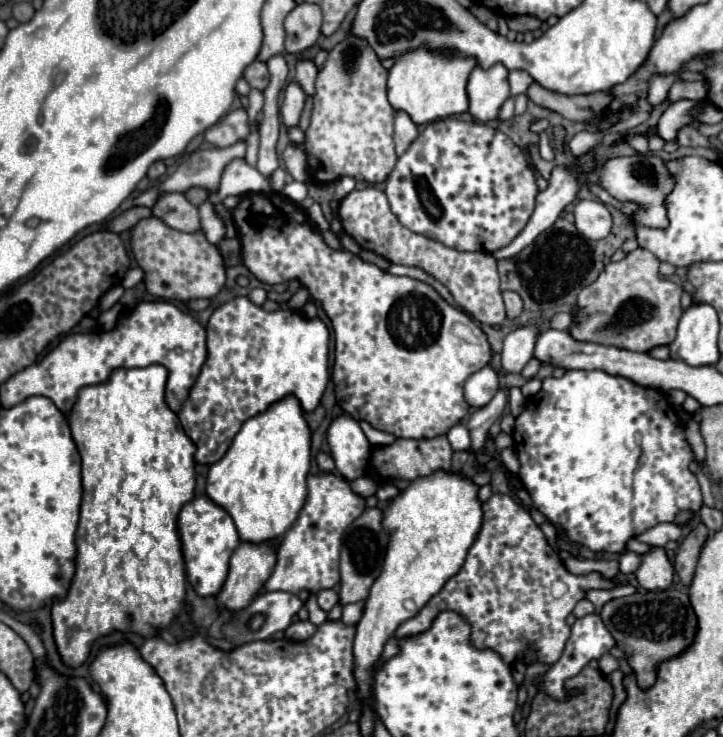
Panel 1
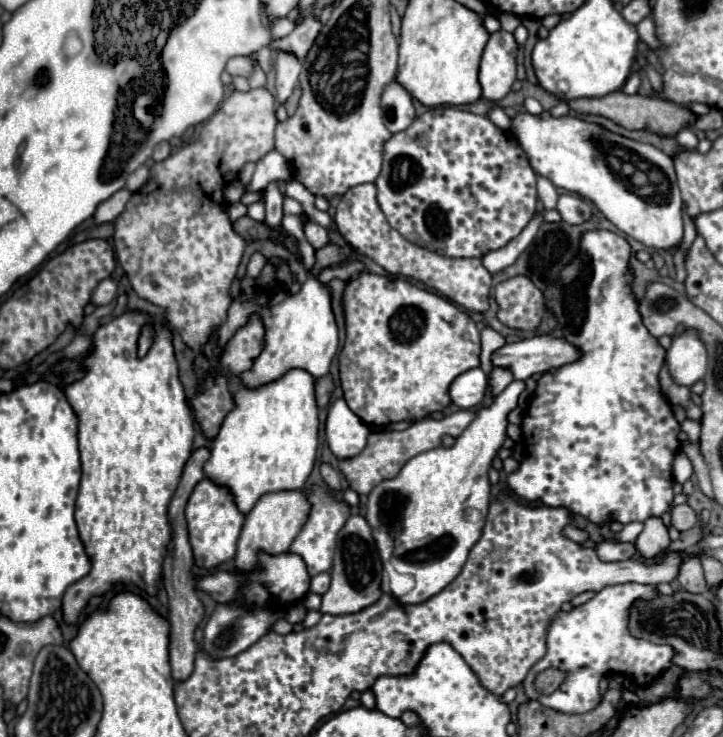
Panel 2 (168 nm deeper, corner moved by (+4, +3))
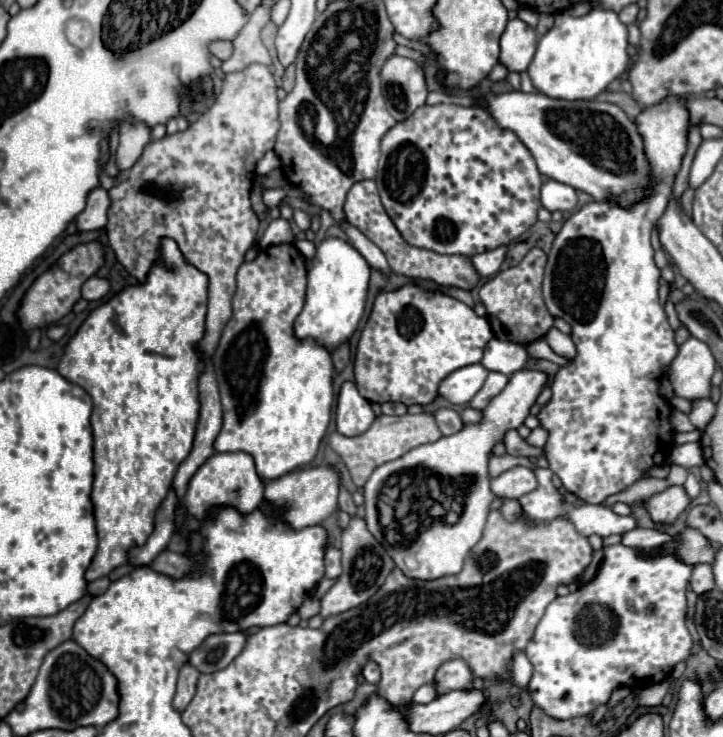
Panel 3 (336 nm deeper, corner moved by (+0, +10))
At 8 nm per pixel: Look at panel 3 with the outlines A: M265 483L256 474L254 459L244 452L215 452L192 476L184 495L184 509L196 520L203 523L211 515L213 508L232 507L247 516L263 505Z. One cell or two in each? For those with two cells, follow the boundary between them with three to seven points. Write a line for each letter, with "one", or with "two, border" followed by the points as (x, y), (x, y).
A: one

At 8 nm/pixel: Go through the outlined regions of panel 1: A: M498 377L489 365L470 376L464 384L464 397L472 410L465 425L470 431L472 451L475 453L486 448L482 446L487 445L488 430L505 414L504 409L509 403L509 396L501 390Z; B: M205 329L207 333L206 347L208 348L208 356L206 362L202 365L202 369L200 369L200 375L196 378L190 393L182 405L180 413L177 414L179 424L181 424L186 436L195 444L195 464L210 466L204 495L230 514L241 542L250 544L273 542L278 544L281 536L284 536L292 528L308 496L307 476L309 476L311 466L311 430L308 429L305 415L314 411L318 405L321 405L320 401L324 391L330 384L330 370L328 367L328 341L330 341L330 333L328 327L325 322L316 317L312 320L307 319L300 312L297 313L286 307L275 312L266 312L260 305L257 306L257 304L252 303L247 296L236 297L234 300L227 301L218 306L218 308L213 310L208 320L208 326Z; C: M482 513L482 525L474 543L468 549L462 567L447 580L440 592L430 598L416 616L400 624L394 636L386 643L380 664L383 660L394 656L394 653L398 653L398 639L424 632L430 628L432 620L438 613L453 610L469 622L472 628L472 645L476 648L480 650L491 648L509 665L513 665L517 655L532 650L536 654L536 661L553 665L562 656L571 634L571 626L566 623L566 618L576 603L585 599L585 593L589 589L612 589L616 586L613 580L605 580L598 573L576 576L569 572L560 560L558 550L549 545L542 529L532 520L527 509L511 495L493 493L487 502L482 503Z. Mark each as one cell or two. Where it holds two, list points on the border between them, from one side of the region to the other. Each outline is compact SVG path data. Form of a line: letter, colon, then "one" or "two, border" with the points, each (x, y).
A: two, border (501, 390), (487, 403), (472, 410)
B: two, border (305, 414), (291, 395), (272, 403), (250, 417), (239, 428), (227, 450), (210, 466)
C: one

